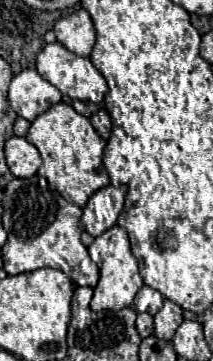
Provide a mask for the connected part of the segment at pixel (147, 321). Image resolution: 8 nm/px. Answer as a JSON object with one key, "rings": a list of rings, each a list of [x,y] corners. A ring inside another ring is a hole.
{"rings":[[[138,314],[138,320],[136,320],[136,328],[138,328],[138,334],[142,338],[148,338],[154,334],[154,320],[150,314]]]}

